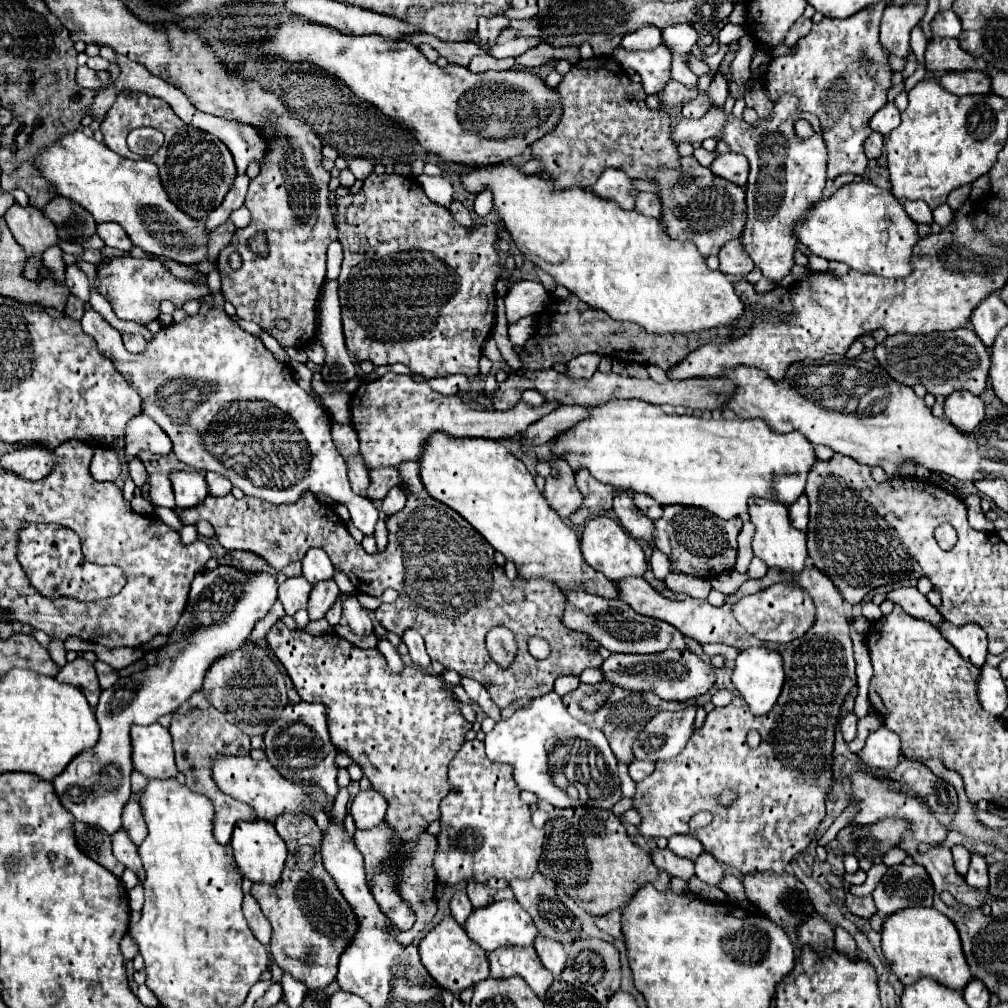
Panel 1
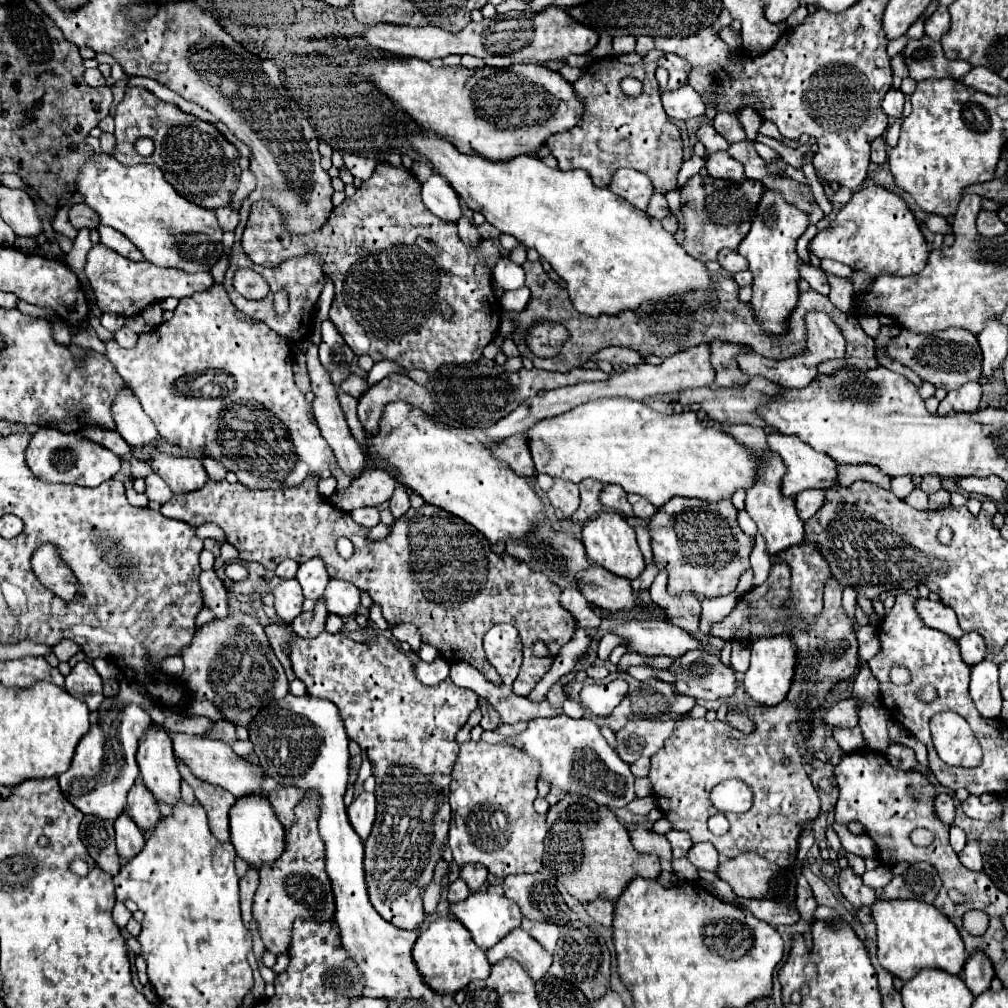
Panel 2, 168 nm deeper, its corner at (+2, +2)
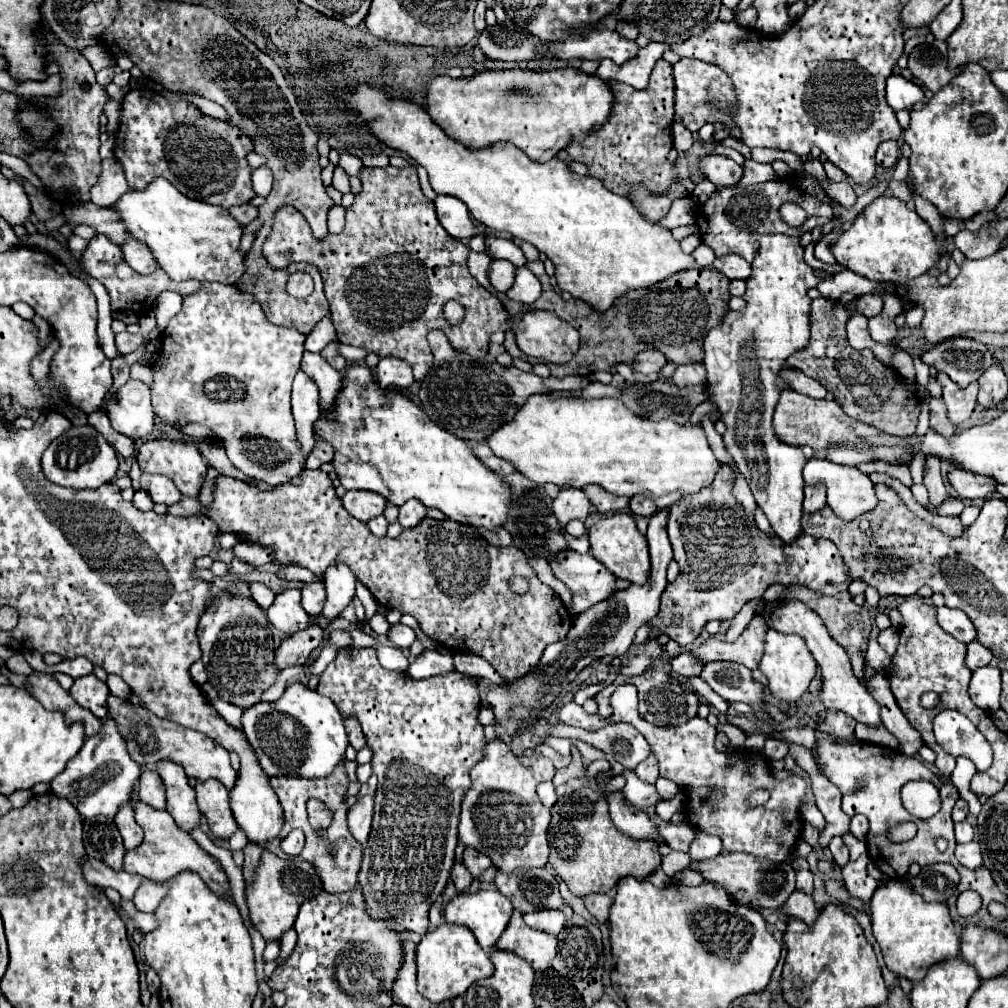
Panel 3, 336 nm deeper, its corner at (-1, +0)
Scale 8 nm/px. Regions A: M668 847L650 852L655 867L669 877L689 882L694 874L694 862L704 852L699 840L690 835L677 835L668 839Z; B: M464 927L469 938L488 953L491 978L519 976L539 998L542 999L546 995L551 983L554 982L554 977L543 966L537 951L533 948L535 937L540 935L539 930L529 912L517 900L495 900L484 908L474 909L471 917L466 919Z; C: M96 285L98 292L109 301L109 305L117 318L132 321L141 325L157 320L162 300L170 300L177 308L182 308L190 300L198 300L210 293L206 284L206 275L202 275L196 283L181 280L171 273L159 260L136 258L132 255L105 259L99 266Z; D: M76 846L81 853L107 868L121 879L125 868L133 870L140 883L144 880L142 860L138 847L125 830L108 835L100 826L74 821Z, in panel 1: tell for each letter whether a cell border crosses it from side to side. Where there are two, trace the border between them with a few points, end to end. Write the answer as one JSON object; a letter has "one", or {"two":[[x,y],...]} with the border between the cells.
{"A":{"two":[[667,849],[670,849],[676,855],[686,857],[693,863]]},"B":{"two":[[532,946],[505,945],[488,953]]},"C":"one","D":{"two":[[111,835],[111,852],[125,867]]}}

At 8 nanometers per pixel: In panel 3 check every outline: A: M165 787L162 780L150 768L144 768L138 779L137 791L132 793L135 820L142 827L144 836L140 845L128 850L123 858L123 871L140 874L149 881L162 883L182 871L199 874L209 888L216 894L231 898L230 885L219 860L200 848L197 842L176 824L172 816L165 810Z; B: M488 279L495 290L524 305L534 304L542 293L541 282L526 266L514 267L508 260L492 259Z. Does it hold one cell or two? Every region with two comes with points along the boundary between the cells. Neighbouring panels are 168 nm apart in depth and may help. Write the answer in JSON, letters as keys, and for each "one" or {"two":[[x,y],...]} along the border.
{"A":{"two":[[137,791],[136,797],[141,802],[156,809],[164,809]]},"B":{"two":[[516,267],[513,283],[505,293]]}}

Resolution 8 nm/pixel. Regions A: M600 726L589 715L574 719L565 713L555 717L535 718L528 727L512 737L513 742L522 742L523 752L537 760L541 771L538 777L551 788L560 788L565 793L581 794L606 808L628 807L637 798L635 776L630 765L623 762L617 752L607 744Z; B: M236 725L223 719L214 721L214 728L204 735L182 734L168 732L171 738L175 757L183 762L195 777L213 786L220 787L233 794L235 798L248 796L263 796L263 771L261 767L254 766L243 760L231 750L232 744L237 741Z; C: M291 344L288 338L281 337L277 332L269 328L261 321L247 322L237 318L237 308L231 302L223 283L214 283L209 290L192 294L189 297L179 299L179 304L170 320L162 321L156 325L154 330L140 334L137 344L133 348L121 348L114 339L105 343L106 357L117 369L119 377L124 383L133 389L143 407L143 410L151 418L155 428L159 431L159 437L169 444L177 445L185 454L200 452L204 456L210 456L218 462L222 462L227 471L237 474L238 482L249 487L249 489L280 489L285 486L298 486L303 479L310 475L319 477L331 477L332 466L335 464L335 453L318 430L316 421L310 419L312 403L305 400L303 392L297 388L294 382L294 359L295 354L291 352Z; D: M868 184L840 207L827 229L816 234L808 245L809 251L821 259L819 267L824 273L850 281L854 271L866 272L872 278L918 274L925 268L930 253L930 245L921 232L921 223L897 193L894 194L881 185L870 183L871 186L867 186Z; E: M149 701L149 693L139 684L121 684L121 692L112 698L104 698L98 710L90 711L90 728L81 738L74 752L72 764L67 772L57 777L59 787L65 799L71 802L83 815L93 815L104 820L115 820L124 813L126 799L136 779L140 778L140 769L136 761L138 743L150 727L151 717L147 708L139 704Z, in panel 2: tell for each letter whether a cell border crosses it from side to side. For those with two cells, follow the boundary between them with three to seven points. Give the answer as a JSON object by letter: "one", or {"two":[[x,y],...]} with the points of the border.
{"A":"one","B":{"two":[[204,734],[225,741],[230,745]]},"C":"one","D":{"two":[[821,259],[836,259],[854,270]]},"E":"one"}

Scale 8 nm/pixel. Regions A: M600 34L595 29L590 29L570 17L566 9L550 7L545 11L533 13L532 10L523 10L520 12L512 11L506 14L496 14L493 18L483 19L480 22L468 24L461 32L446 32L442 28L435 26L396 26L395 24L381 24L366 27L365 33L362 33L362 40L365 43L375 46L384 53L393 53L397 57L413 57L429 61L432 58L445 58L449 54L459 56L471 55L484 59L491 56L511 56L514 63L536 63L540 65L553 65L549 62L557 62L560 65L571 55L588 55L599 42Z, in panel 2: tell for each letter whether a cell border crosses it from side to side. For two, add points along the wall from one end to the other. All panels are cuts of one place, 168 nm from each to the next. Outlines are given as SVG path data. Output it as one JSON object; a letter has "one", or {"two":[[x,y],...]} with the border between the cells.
{"A":"one"}

